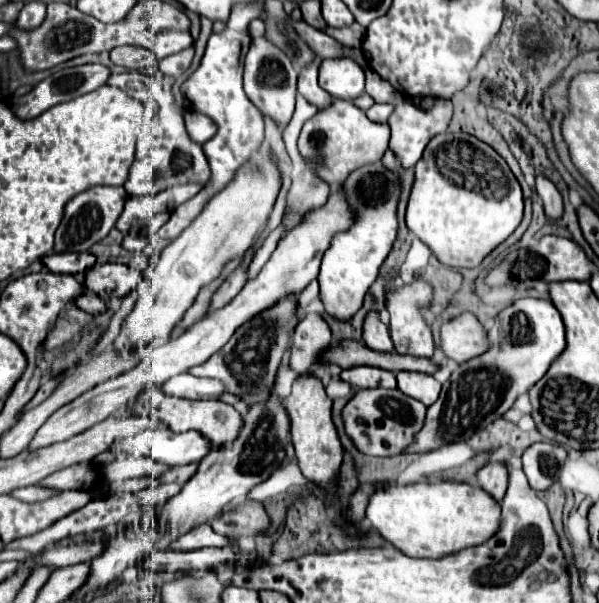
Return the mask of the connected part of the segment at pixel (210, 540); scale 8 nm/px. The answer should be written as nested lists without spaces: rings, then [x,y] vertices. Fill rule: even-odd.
[[[201,524],[185,535],[177,537],[171,545],[171,549],[177,551],[193,551],[193,549],[201,549],[203,547],[218,547],[227,545],[229,541],[223,535],[217,535],[215,531],[207,524]]]

